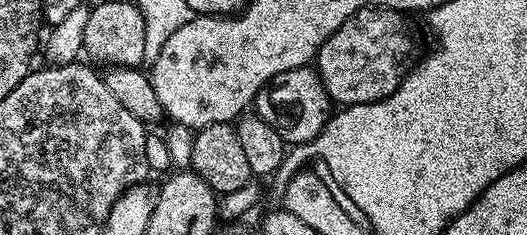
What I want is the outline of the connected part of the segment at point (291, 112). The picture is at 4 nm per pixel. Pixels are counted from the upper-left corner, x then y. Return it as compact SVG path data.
M312 67L283 70L261 87L255 101L255 115L271 126L286 145L307 144L323 130L331 115L331 101L321 77Z

